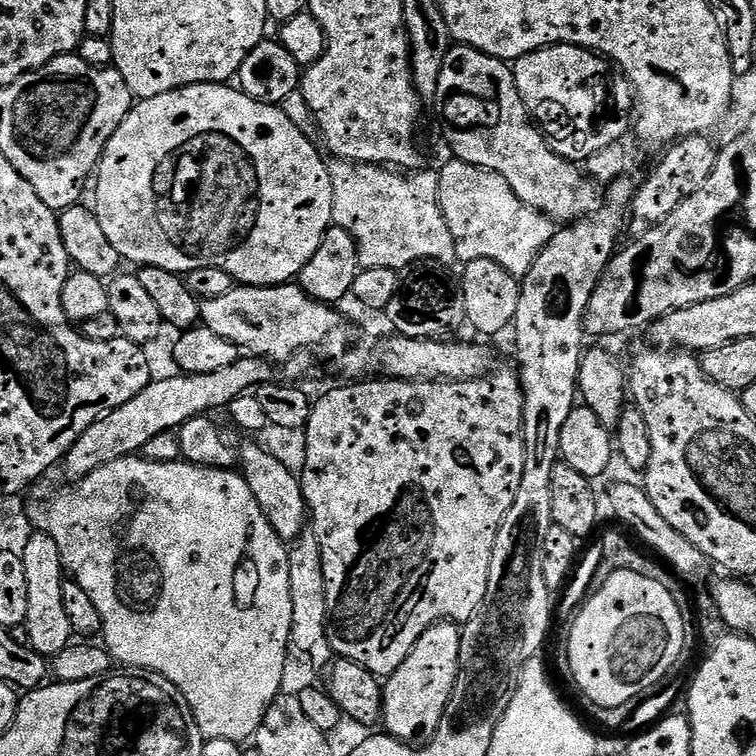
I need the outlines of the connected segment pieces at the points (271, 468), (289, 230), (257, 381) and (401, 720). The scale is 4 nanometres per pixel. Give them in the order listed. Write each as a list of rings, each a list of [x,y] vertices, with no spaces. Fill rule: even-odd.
[[[244,444],[238,448],[238,468],[242,473],[246,486],[254,494],[258,506],[262,506],[262,514],[266,514],[266,522],[285,542],[296,540],[305,531],[310,520],[308,504],[302,494],[299,475],[291,472],[272,452],[267,452],[260,444]]]
[[[195,84],[189,88],[179,88],[170,94],[158,94],[158,98],[150,98],[149,100],[139,101],[128,112],[128,116],[122,122],[122,126],[118,126],[118,130],[114,130],[114,134],[110,138],[110,142],[104,148],[104,154],[100,157],[98,171],[94,176],[94,184],[96,180],[96,204],[94,203],[94,211],[98,222],[102,222],[102,231],[106,233],[106,238],[110,242],[110,246],[114,246],[114,250],[118,250],[118,254],[125,261],[128,260],[135,266],[147,266],[149,268],[161,268],[167,272],[177,274],[187,274],[198,270],[202,266],[214,266],[218,270],[226,270],[226,274],[230,274],[233,281],[240,286],[251,286],[254,288],[268,288],[271,284],[287,284],[295,281],[300,275],[302,266],[306,266],[306,262],[310,262],[310,258],[314,258],[314,254],[318,250],[318,246],[322,246],[322,238],[326,234],[326,230],[333,227],[332,222],[332,203],[334,202],[334,190],[332,189],[332,174],[329,165],[324,164],[324,160],[320,157],[320,152],[315,148],[313,137],[307,136],[302,129],[294,126],[294,122],[290,122],[290,118],[286,118],[283,107],[275,104],[263,104],[254,98],[250,98],[247,94],[240,91],[239,87],[223,84]]]
[[[251,354],[236,360],[230,366],[222,366],[222,370],[214,370],[210,374],[175,374],[165,380],[153,379],[151,384],[142,390],[142,394],[134,394],[130,402],[122,402],[105,416],[99,416],[70,446],[64,455],[62,469],[69,476],[69,481],[79,482],[94,470],[120,460],[124,456],[135,456],[143,453],[146,442],[163,432],[175,432],[190,418],[215,413],[215,408],[227,409],[234,398],[243,392],[252,392],[257,386],[269,383],[273,379],[273,365],[263,358]]]
[[[452,622],[430,626],[430,630],[426,630],[426,634],[422,634],[422,638],[418,638],[414,650],[410,650],[406,662],[402,662],[402,666],[398,666],[398,670],[394,670],[394,674],[387,677],[386,683],[383,685],[384,711],[382,713],[383,731],[387,735],[396,740],[401,740],[403,744],[413,746],[423,746],[434,738],[434,734],[442,722],[442,714],[450,702],[454,682],[458,678],[458,670],[460,669],[460,634],[461,629]]]

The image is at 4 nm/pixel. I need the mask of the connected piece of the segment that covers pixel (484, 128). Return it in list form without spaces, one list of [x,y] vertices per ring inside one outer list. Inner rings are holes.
[[[456,44],[442,62],[442,74],[438,74],[438,90],[434,101],[440,115],[440,128],[452,147],[451,155],[462,162],[470,162],[479,168],[502,174],[510,182],[510,190],[534,210],[548,216],[557,225],[567,226],[574,220],[589,215],[598,207],[598,185],[589,178],[573,161],[563,160],[550,150],[547,139],[534,123],[518,94],[518,86],[512,77],[512,69],[505,61],[494,58],[477,48]]]

